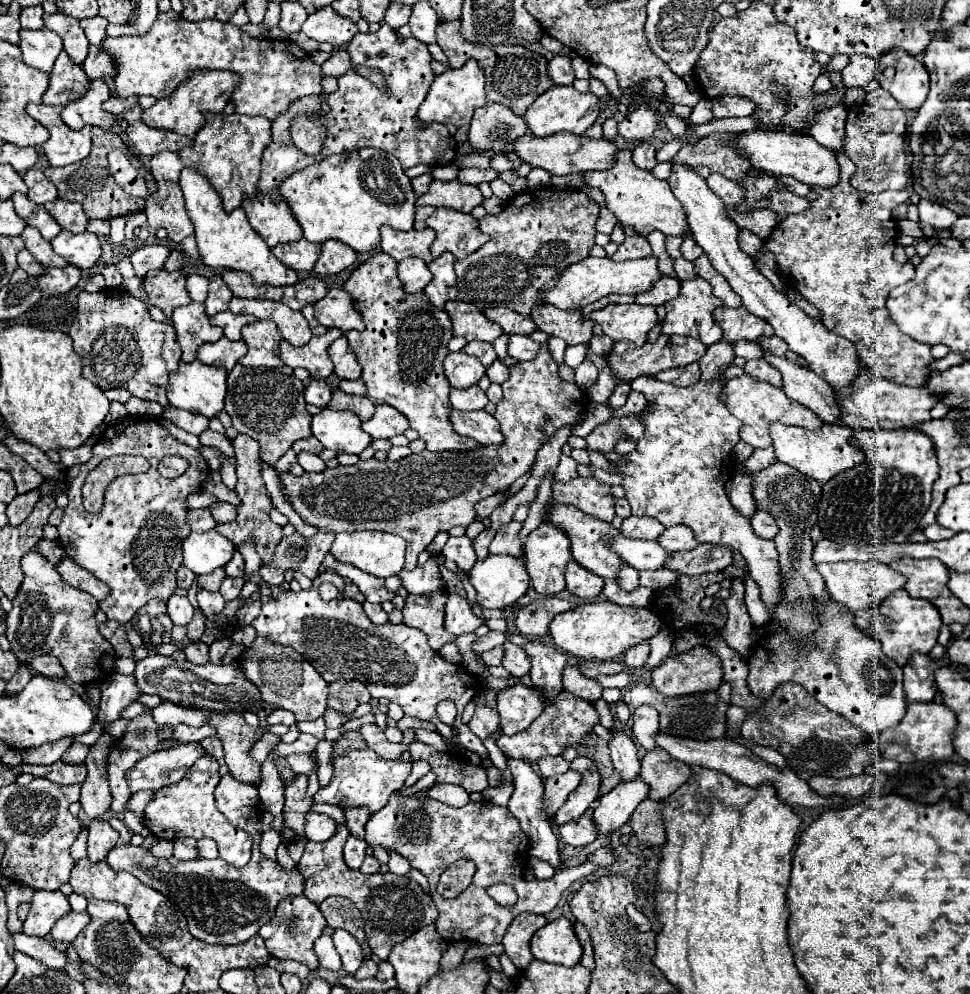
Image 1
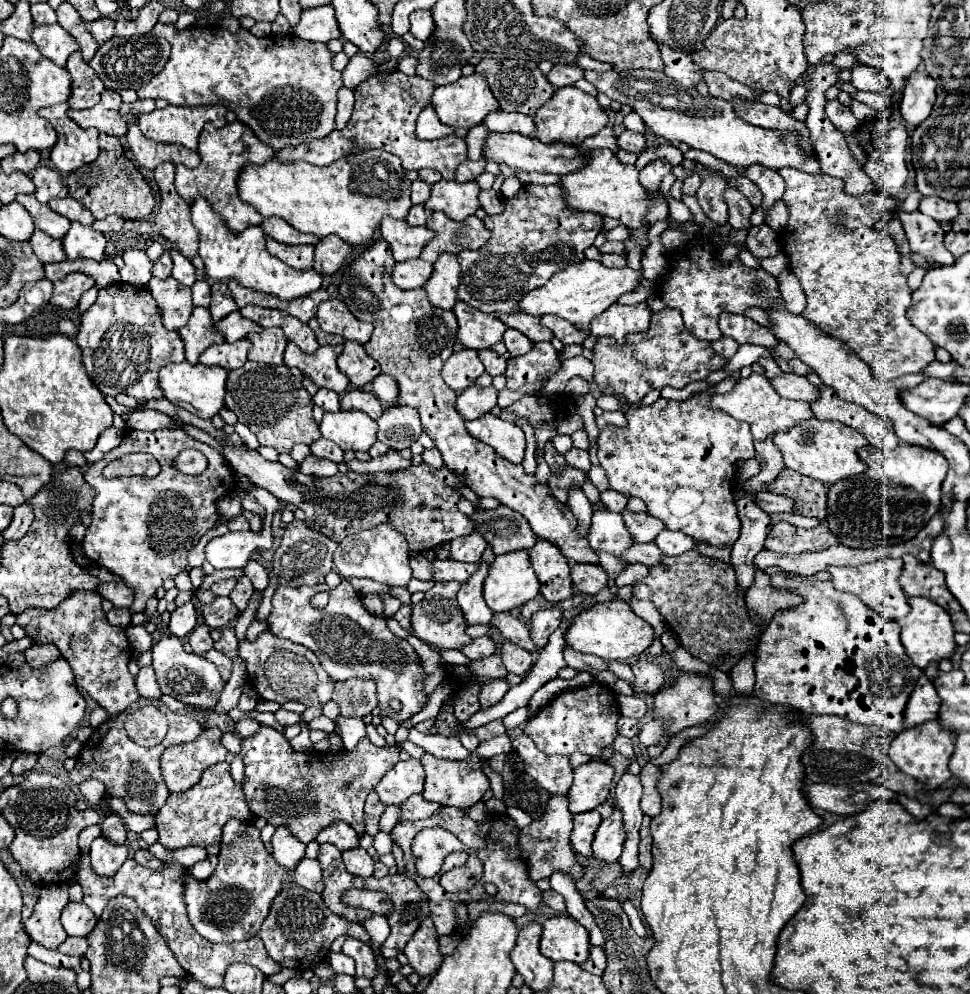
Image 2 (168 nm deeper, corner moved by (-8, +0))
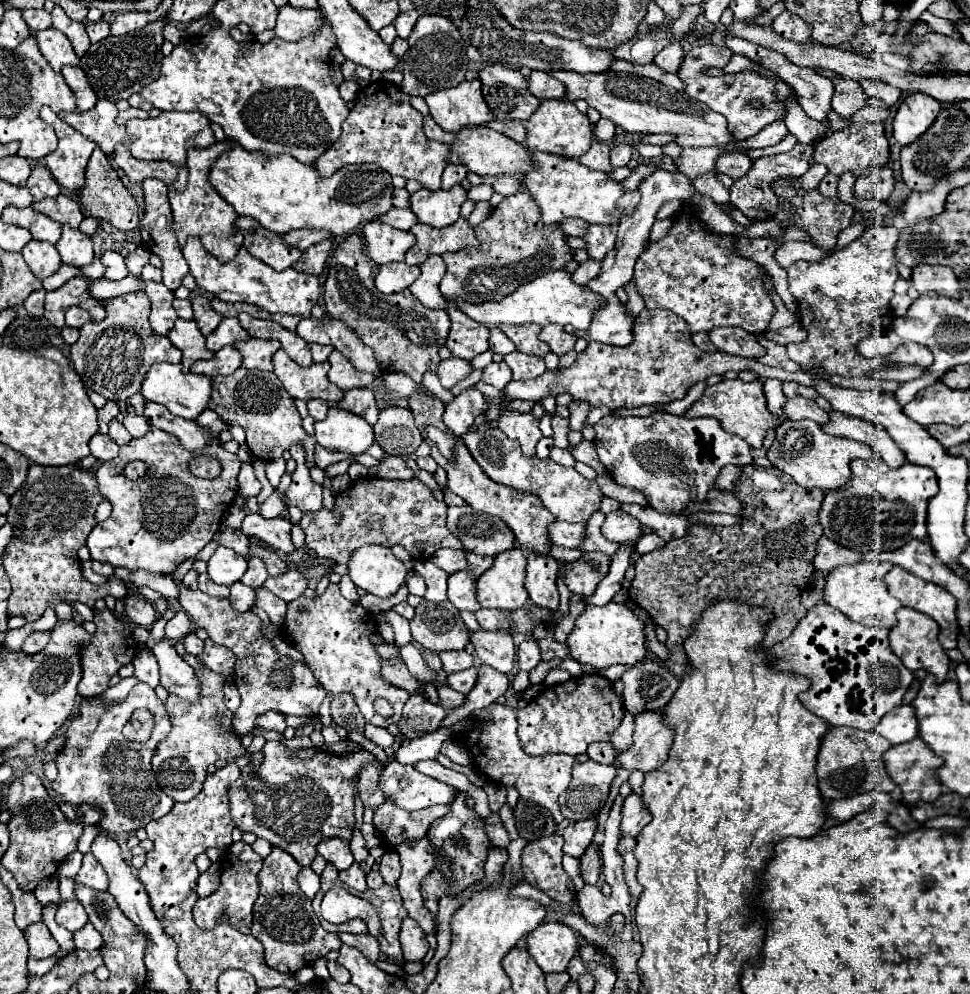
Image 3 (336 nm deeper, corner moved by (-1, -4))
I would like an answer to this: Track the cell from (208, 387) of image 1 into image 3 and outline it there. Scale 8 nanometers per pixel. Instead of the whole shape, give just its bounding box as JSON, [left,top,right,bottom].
[141,362,211,420]

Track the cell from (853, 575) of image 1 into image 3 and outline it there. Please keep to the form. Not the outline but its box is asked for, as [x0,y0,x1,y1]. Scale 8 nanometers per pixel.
[825,562,901,628]

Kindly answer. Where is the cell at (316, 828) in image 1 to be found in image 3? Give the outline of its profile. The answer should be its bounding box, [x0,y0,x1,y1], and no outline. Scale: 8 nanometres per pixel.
[317,838,355,872]

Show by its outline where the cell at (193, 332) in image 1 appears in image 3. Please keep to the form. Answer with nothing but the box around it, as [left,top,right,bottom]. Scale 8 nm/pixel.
[167,320,213,372]

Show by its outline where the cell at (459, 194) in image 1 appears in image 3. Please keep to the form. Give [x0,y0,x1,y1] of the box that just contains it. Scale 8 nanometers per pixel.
[411,186,467,228]

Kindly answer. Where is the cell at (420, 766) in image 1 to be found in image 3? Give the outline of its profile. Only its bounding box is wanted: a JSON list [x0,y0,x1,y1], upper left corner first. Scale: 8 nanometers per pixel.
[373,800,449,850]

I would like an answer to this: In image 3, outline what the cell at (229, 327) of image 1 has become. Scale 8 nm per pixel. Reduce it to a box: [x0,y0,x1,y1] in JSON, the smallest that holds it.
[207,318,249,352]

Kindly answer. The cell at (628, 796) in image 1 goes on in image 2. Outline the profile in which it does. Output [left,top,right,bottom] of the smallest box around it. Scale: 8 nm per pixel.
[592,806,624,862]

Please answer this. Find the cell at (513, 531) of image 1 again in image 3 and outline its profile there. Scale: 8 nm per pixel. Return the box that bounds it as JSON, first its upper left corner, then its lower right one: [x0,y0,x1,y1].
[447,504,515,556]

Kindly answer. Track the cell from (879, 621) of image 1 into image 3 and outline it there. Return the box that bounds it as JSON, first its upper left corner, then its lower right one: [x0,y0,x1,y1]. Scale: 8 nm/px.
[889,608,949,682]

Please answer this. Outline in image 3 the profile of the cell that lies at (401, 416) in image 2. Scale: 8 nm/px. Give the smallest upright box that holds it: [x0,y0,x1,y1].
[373,406,423,456]

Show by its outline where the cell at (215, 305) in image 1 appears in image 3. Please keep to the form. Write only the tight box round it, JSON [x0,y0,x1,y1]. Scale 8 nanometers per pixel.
[193,296,221,336]

